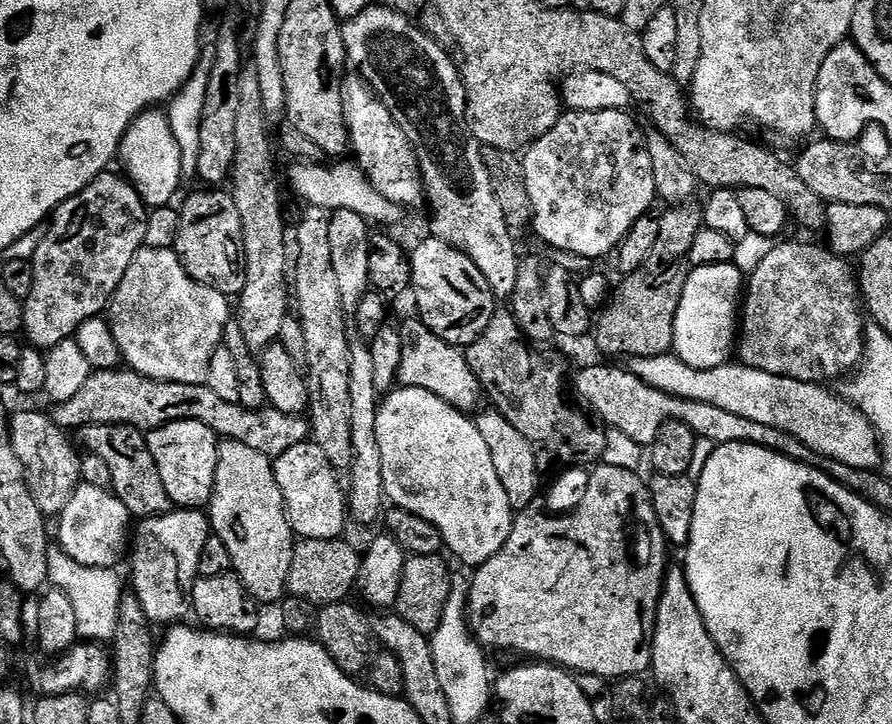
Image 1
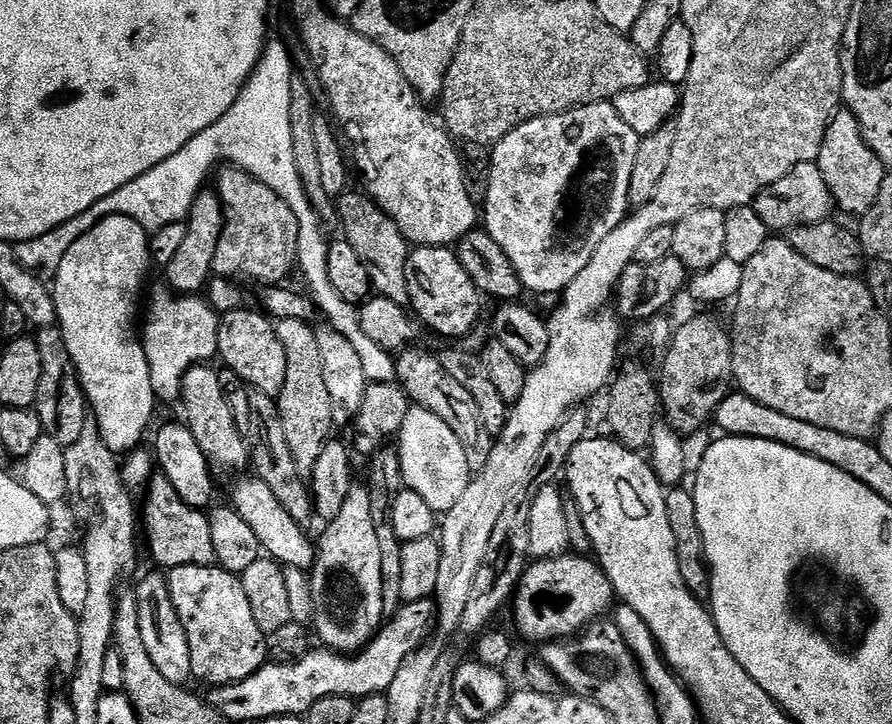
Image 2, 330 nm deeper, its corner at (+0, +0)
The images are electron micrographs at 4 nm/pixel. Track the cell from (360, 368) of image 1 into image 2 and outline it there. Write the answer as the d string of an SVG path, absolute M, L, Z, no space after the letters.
M353 486L342 502L342 510L332 520L327 521L324 533L318 536L316 561L310 569L308 585L312 591L312 623L314 636L321 640L325 649L341 654L355 654L380 631L385 619L382 602L381 551L378 550L377 532L370 514L370 494L367 487Z

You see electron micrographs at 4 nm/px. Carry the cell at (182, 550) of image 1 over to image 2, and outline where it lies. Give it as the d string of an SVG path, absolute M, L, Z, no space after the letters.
M156 572L150 573L141 584L135 585L138 618L142 622L142 643L146 646L146 654L150 654L158 674L162 674L166 682L184 686L189 683L187 680L193 679L190 642L186 642L186 630L182 630L182 622L174 610L167 575Z

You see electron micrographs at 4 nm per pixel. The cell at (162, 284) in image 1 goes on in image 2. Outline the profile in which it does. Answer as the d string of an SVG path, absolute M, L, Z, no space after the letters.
M167 286L153 290L148 317L142 320L142 343L146 362L150 362L150 386L154 386L157 401L179 401L184 375L195 364L209 363L217 355L219 329L220 316L216 309L199 295L177 294Z

